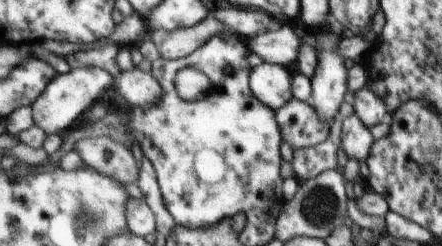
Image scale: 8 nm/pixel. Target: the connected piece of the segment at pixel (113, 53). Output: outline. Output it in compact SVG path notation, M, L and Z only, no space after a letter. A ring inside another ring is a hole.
M117 43L104 45L92 51L77 51L66 55L65 61L71 68L101 68L108 71L113 77L121 71L116 62L120 47Z

